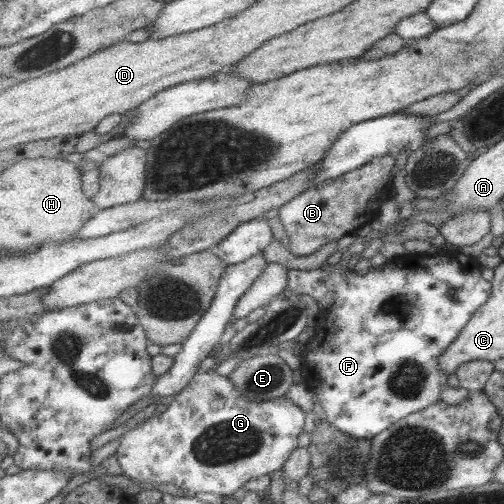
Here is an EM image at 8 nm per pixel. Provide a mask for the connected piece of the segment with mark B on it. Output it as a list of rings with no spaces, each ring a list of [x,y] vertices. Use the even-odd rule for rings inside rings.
[[[391,153],[377,157],[360,169],[309,188],[282,207],[279,217],[288,234],[289,252],[297,257],[309,256],[321,246],[338,241],[371,224],[378,217],[381,204],[392,198],[391,192],[395,186],[391,172],[395,164],[397,162]]]

